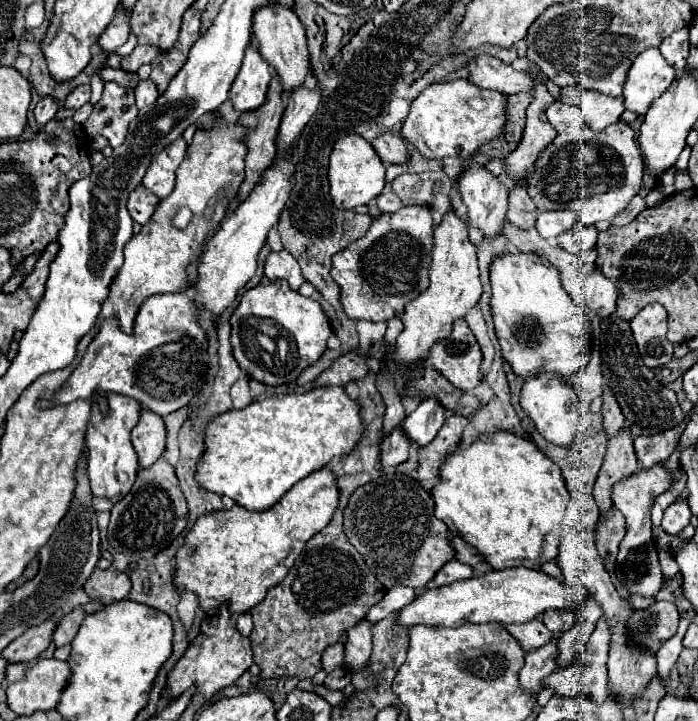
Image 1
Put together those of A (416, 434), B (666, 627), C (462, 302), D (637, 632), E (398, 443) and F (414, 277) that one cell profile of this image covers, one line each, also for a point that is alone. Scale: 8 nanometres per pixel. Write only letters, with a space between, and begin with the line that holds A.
A
B D
C
E
F

